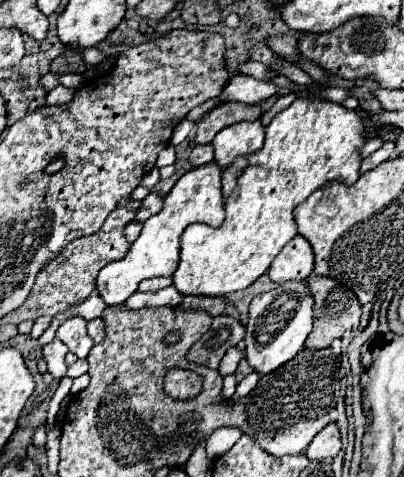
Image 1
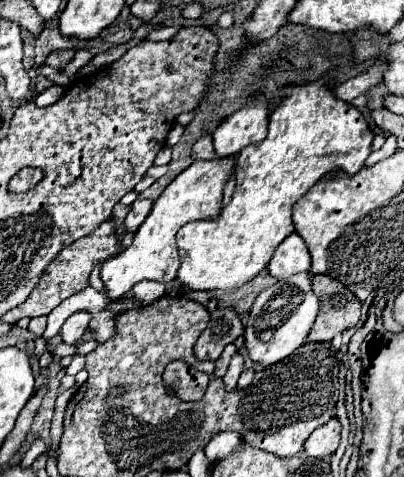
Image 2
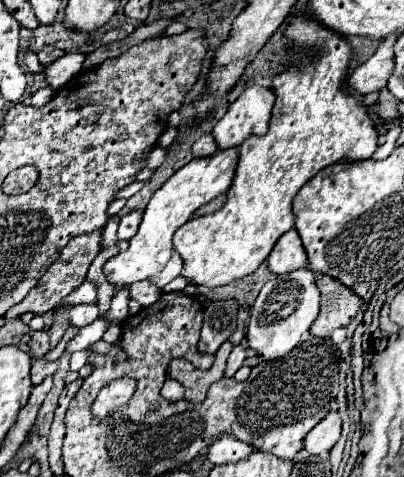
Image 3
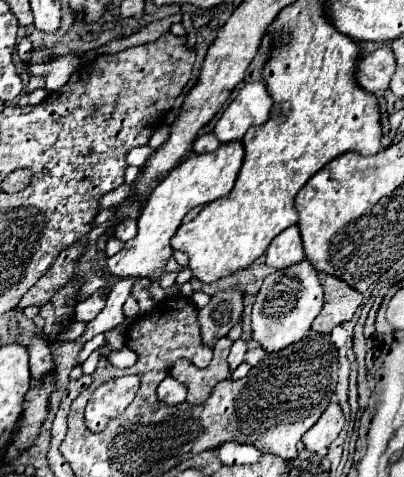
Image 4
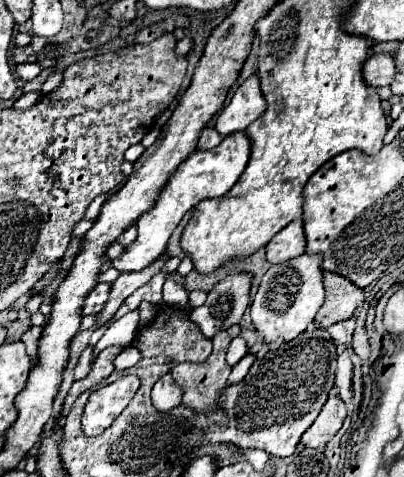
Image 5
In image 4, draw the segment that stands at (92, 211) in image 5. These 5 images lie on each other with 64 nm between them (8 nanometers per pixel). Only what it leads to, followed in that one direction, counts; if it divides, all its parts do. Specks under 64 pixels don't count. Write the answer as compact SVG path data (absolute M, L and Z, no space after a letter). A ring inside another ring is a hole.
M125 183L116 190L113 190L108 194L105 194L104 196L102 196L102 198L100 198L100 206L98 207L99 211L102 211L106 208L123 202L130 196L130 193L131 184Z

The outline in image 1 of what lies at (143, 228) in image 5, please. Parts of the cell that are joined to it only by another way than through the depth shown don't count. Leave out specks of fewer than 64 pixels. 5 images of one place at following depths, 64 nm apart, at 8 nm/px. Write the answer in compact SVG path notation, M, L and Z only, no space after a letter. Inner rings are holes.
M206 164L204 168L194 168L186 172L176 186L170 190L170 194L164 200L162 212L148 218L144 222L142 234L132 244L128 256L118 262L106 264L98 274L98 294L108 306L118 306L126 302L138 288L138 284L146 278L154 276L172 276L172 272L178 268L178 256L180 256L180 236L186 226L202 222L212 228L222 226L224 222L224 202L222 202L222 168L216 164Z

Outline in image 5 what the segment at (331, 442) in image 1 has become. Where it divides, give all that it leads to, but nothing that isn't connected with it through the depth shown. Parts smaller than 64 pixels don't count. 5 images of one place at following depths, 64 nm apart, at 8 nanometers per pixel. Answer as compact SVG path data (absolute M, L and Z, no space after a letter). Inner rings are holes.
M330 396L328 402L324 404L320 416L316 418L316 424L312 424L312 428L308 428L308 432L304 432L304 440L302 444L308 448L316 448L322 450L330 438L336 436L336 432L342 428L346 420L346 406L338 396Z

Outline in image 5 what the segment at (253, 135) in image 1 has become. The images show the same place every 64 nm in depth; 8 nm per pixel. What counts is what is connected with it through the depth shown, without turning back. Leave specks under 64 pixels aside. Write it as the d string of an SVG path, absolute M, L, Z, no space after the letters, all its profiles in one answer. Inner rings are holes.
M250 76L232 96L230 104L222 110L216 122L220 136L230 136L234 132L244 132L254 120L266 112L266 98L260 90L260 78Z

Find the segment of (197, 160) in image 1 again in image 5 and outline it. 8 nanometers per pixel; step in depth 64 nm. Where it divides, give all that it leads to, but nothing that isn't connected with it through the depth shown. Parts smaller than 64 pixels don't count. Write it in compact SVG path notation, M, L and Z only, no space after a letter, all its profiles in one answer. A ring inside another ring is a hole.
M204 128L202 134L200 134L200 140L198 140L198 150L212 150L216 148L216 144L222 142L222 136L214 130L214 128Z

